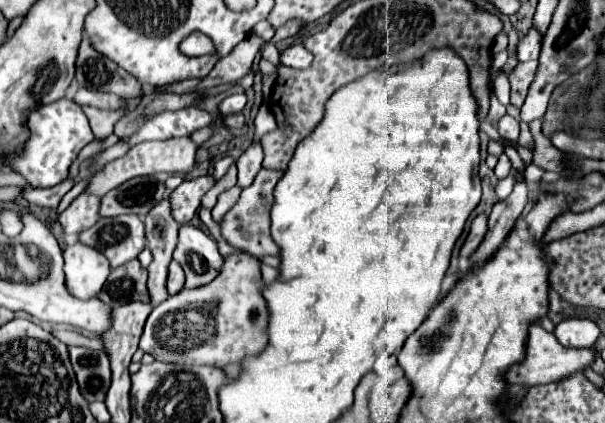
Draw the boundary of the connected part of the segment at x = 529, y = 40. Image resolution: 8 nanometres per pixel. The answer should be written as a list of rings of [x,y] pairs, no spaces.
[[[531,29],[529,35],[525,35],[517,45],[517,59],[519,61],[539,59],[539,51],[541,51],[541,35],[535,29]]]

